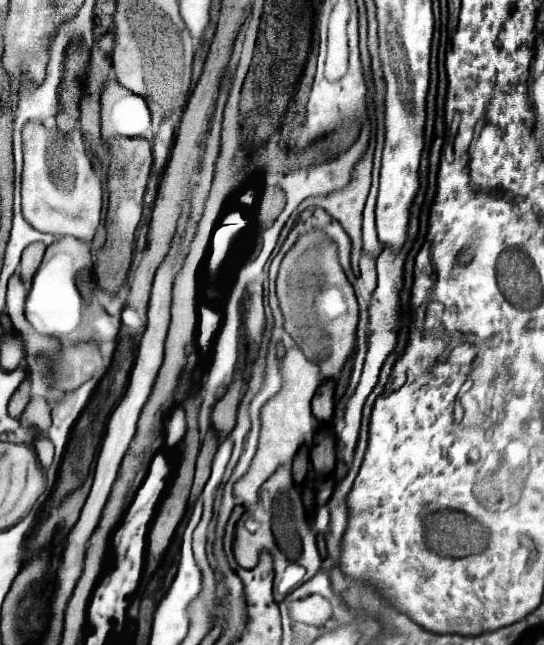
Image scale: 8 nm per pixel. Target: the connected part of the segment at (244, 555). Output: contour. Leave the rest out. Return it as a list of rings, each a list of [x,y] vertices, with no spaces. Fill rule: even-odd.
[[[236,527],[236,535],[234,535],[234,543],[232,543],[232,553],[234,553],[234,559],[236,559],[236,563],[240,567],[250,569],[252,565],[256,565],[260,549],[266,549],[266,551],[272,553],[274,565],[276,565],[276,577],[282,577],[288,561],[278,551],[276,543],[272,541],[272,535],[270,533],[262,535],[262,533],[250,531],[250,529],[238,529]]]

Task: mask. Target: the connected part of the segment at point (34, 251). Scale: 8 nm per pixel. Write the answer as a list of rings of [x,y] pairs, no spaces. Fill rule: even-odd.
[[[30,243],[30,245],[22,251],[22,259],[20,259],[18,273],[20,273],[20,277],[22,277],[22,281],[24,281],[26,287],[30,285],[32,273],[36,273],[36,269],[38,269],[38,265],[40,265],[40,257],[44,255],[44,249],[46,249],[44,243]]]

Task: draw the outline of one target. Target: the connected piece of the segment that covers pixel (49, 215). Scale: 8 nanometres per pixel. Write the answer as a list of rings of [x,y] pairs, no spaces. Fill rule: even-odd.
[[[26,123],[22,127],[22,151],[22,217],[26,223],[56,237],[72,235],[82,241],[92,241],[100,223],[102,183],[84,153],[80,133],[60,135],[40,123]]]

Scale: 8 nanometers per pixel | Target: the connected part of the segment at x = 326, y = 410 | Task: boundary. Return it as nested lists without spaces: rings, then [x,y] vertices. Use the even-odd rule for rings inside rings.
[[[324,381],[316,395],[312,397],[312,413],[316,419],[320,421],[330,421],[332,419],[332,395],[334,395],[334,383],[332,381]]]

